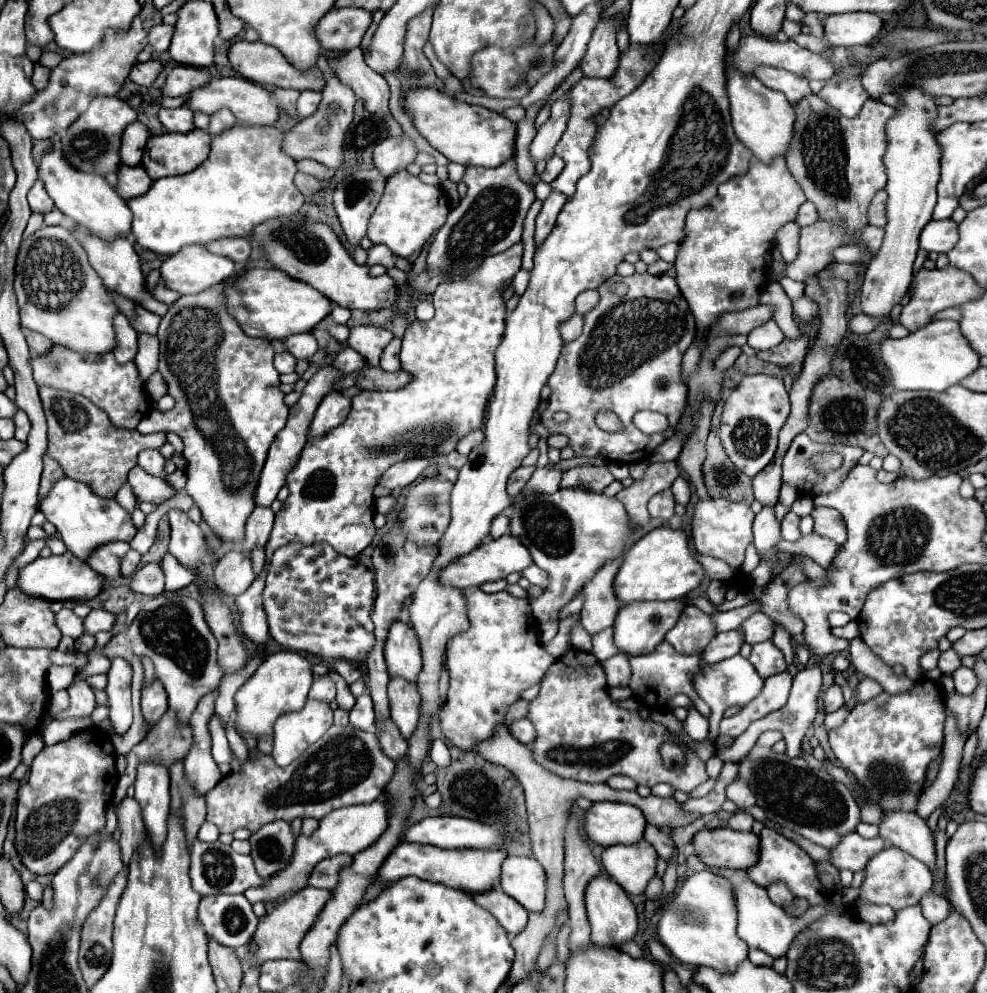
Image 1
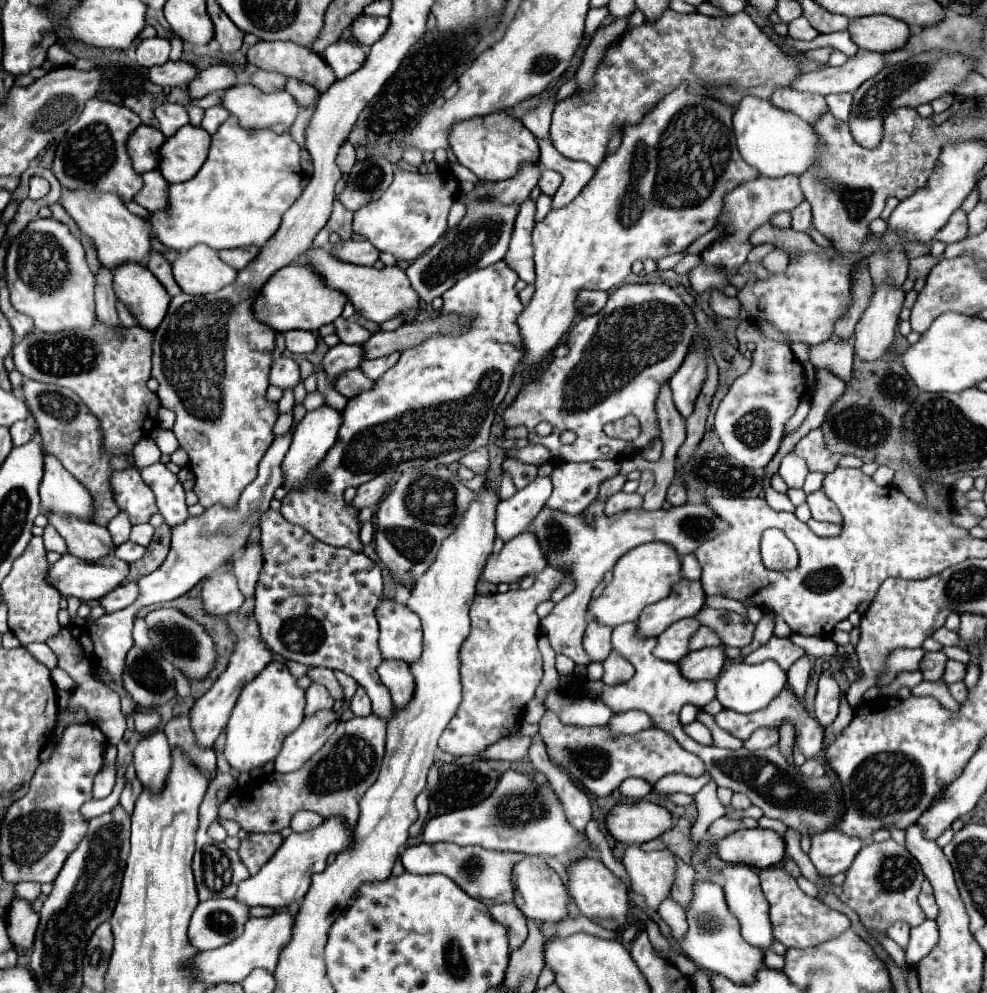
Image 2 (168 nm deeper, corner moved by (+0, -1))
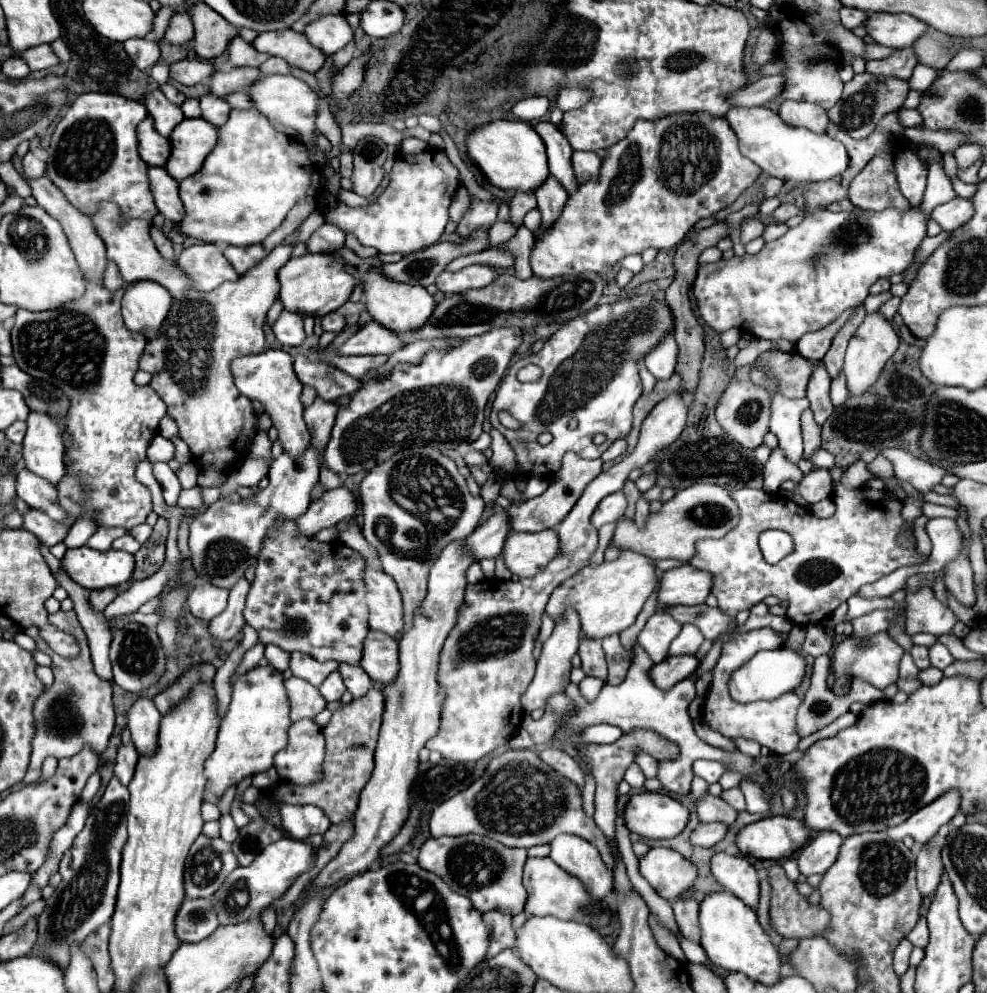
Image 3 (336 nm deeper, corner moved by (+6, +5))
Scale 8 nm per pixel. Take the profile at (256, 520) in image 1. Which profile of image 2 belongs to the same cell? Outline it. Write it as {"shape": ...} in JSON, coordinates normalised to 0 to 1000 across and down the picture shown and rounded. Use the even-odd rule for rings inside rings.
{"shape":[[[263,549],[257,551],[249,551],[247,559],[243,563],[239,563],[237,567],[237,579],[241,583],[243,595],[249,603],[257,601],[257,589],[261,585],[261,577],[265,573],[265,557],[263,557]]]}

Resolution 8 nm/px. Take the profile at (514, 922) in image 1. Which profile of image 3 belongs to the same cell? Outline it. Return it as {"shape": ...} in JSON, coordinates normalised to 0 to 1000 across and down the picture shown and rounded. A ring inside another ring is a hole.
{"shape":[[[494,917],[490,919],[492,932],[496,934],[496,956],[494,966],[505,962],[511,956],[523,954],[523,938],[519,934],[519,921],[507,919],[507,917]]]}

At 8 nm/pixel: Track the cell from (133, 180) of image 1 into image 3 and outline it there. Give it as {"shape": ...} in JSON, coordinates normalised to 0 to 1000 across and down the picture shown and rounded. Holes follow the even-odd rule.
{"shape":[[[152,168],[150,178],[152,178],[152,192],[160,215],[180,225],[186,217],[186,208],[180,198],[180,184],[168,174],[166,168]],[[182,210],[184,210],[184,217],[182,217]]]}

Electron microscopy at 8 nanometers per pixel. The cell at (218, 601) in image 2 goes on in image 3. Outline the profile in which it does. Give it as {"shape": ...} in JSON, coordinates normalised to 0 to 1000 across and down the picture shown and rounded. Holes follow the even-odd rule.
{"shape":[[[205,587],[205,589],[199,589],[190,597],[188,607],[190,607],[190,613],[197,621],[213,625],[225,613],[229,613],[229,605],[231,605],[231,593],[219,591],[215,587]]]}

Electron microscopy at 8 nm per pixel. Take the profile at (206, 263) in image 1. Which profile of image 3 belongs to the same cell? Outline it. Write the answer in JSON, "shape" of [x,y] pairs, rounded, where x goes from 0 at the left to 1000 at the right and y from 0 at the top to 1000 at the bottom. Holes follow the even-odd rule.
{"shape":[[[201,245],[184,253],[180,269],[188,275],[199,293],[215,293],[227,283],[241,281],[241,275],[233,269],[225,251],[213,245]]]}

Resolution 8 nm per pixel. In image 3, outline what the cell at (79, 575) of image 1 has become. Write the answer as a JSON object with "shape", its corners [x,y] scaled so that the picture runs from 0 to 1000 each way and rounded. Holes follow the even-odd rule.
{"shape":[[[93,551],[69,553],[61,571],[71,579],[73,585],[87,593],[120,591],[128,587],[136,573],[136,561],[126,555],[97,555]]]}

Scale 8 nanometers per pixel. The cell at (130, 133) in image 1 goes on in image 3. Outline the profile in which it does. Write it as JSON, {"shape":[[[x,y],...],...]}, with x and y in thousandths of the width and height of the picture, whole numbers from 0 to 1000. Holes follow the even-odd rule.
{"shape":[[[148,118],[140,126],[138,134],[140,134],[140,154],[144,162],[150,166],[166,166],[172,158],[172,144],[168,138],[160,136],[160,132],[156,130],[156,122]]]}

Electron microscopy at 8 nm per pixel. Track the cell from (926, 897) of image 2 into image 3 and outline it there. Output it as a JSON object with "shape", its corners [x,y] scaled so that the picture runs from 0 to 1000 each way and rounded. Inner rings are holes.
{"shape":[[[938,849],[938,853],[932,855],[928,865],[930,875],[930,897],[934,903],[942,903],[948,897],[952,889],[952,881],[956,877],[952,867],[952,853],[948,849]]]}

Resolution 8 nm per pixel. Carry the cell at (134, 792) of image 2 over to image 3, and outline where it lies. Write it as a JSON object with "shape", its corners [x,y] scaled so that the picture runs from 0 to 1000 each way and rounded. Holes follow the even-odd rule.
{"shape":[[[134,748],[122,750],[120,764],[118,764],[118,772],[116,772],[116,780],[122,784],[124,791],[130,791],[132,784],[136,782],[138,768],[140,768],[140,758],[136,756],[136,750]]]}

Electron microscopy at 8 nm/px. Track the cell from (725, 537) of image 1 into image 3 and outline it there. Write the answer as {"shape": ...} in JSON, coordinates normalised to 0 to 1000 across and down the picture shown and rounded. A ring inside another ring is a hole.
{"shape":[[[853,470],[841,472],[843,486],[845,486],[845,498],[843,505],[847,509],[847,517],[841,523],[827,523],[817,513],[809,511],[796,501],[790,501],[786,496],[774,496],[772,492],[748,492],[742,494],[742,503],[750,511],[750,527],[736,537],[732,543],[711,543],[705,547],[705,559],[699,563],[699,569],[711,575],[721,577],[721,597],[727,603],[727,611],[736,615],[740,621],[746,621],[748,615],[760,613],[766,607],[770,607],[778,599],[786,599],[788,603],[798,601],[798,623],[811,631],[817,631],[825,625],[829,617],[843,617],[851,607],[859,605],[875,587],[886,587],[896,579],[902,579],[904,575],[920,569],[932,569],[940,565],[938,559],[932,559],[928,555],[928,549],[916,551],[910,545],[910,539],[916,535],[926,535],[924,527],[918,527],[914,521],[914,505],[910,505],[906,498],[898,494],[883,494],[879,488],[859,492],[853,488]],[[770,533],[792,533],[800,537],[804,543],[804,555],[788,565],[786,569],[780,569],[774,565],[770,553],[768,553],[768,535]]]}

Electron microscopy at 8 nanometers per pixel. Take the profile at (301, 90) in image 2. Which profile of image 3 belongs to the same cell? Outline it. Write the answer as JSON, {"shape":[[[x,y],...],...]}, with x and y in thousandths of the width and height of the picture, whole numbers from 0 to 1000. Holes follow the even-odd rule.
{"shape":[[[274,57],[265,67],[265,72],[276,72],[276,74],[284,74],[284,76],[292,76],[294,74],[294,65],[286,59],[286,57]]]}

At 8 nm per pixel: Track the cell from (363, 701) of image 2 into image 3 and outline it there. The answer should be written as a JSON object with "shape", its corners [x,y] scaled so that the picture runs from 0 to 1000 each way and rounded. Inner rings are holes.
{"shape":[[[349,668],[349,670],[344,670],[344,678],[347,678],[351,694],[357,698],[359,704],[365,704],[373,698],[377,684],[367,676],[367,672],[355,672]]]}

